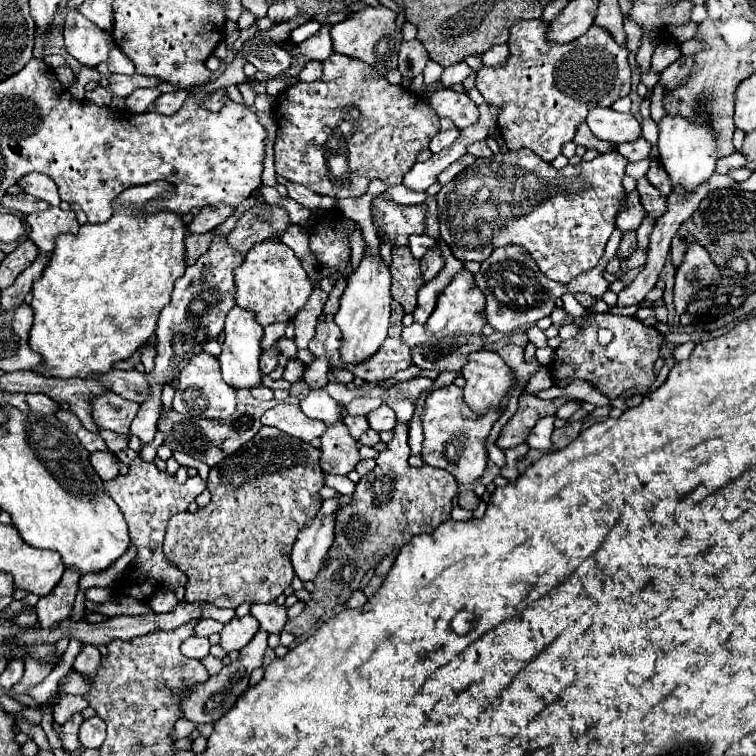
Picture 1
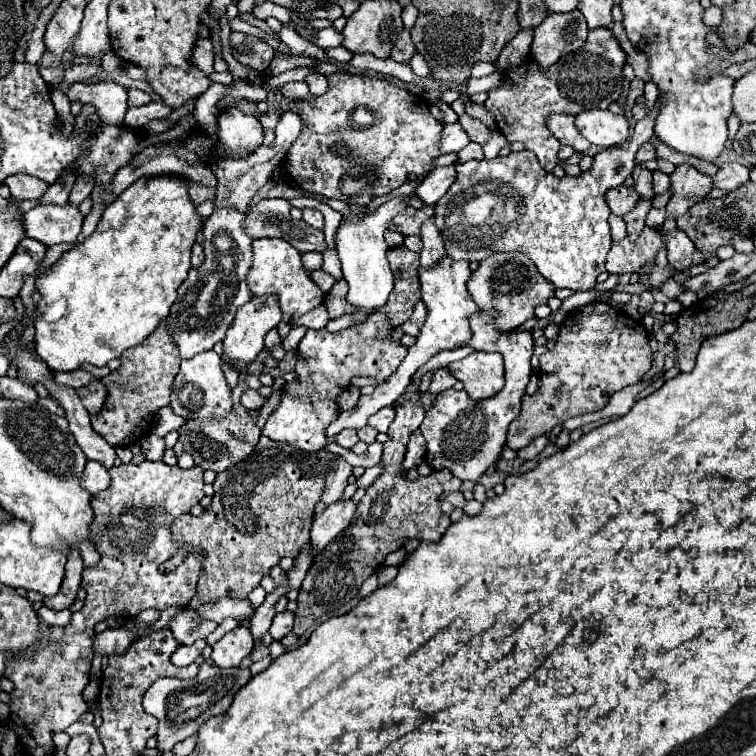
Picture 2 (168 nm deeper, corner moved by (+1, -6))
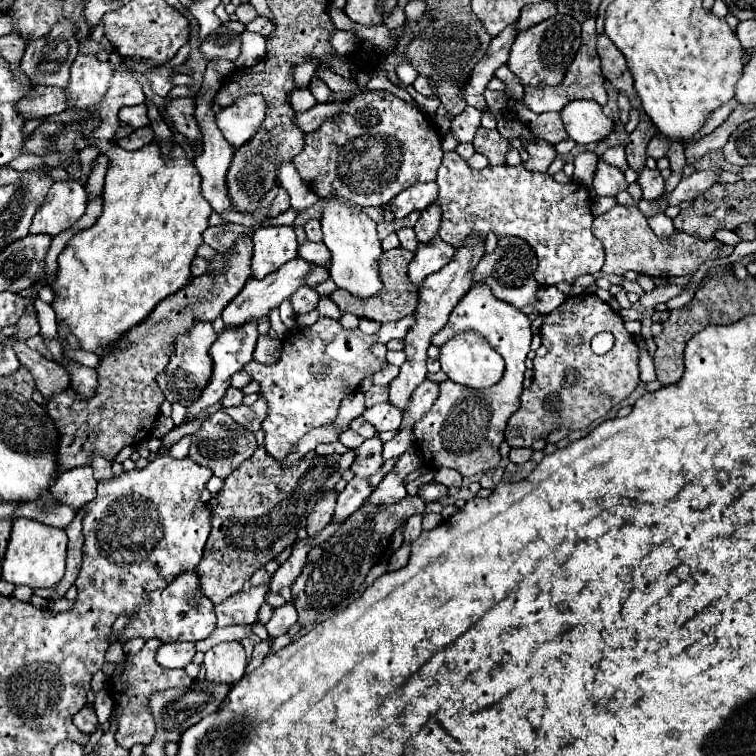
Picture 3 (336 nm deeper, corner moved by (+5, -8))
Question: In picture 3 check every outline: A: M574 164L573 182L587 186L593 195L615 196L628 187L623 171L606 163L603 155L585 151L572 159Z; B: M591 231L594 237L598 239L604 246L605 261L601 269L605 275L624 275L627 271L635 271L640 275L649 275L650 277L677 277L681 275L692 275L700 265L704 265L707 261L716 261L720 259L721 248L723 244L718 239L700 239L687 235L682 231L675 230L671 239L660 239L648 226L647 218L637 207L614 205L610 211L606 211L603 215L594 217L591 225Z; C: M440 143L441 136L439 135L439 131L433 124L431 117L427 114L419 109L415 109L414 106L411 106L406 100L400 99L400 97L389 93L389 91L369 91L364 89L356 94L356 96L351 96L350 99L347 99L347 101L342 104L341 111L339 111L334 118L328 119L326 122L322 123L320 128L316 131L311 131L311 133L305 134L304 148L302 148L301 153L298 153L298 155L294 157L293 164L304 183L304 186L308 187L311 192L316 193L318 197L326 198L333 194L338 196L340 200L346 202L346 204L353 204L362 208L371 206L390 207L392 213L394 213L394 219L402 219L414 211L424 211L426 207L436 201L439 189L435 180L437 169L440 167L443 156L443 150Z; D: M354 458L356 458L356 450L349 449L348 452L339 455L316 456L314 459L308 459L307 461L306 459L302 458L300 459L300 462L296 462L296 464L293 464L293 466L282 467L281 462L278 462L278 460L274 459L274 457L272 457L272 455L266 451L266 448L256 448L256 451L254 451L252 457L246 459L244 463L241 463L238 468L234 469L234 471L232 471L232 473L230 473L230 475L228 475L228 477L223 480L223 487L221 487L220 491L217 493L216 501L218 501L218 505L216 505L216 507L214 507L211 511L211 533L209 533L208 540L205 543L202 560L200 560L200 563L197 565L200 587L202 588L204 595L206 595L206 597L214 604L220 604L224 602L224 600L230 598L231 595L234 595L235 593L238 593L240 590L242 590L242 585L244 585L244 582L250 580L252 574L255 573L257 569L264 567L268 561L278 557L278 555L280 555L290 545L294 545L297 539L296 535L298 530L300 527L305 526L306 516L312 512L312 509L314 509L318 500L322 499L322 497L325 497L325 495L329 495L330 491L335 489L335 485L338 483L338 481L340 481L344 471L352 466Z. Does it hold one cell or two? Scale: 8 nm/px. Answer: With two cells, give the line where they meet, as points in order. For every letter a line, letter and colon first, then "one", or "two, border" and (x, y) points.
A: two, border (598, 156), (593, 172), (590, 187)
B: one
C: two, border (434, 181), (416, 182), (402, 190), (384, 205)
D: one

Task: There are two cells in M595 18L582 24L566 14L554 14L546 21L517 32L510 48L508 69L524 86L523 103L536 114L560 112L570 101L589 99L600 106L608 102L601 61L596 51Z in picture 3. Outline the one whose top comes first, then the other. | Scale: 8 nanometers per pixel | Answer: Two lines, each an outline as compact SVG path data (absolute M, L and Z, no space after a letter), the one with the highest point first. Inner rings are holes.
M557 13L538 25L517 32L509 51L507 67L520 79L524 88L557 86L564 80L564 75L580 47L581 24L579 21L570 15Z
M595 18L586 19L581 24L581 47L575 55L574 61L569 65L564 80L557 86L524 88L523 103L536 114L560 112L570 101L578 99L589 99L596 101L600 106L608 102L605 78L601 71L601 61L596 51L597 24Z

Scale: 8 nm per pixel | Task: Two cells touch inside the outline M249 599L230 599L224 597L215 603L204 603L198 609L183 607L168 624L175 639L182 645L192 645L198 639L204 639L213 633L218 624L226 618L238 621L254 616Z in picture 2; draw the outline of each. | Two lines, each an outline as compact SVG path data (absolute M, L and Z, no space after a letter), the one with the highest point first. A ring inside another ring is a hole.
M224 597L218 599L215 603L204 603L195 611L198 612L201 619L214 621L216 624L223 623L226 618L234 618L241 621L254 616L255 611L250 603L247 598L239 600Z
M190 607L180 609L168 624L175 639L182 645L192 645L198 639L204 639L218 627L214 621L203 620L199 614Z

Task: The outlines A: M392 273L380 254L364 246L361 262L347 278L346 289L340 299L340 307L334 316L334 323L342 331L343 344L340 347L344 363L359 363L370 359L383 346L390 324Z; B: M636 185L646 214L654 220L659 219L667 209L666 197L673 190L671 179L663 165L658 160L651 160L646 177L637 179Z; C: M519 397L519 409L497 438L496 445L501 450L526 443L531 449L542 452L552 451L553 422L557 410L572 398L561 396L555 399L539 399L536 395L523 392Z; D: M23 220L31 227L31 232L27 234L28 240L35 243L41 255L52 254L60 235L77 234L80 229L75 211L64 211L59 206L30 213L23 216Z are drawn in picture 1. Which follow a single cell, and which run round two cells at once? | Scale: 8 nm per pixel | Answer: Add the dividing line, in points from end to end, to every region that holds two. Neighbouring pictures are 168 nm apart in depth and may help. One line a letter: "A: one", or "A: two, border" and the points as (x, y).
A: one
B: two, border (646, 175), (646, 178), (665, 198)
C: two, border (554, 416), (543, 416), (528, 433), (526, 441)
D: one

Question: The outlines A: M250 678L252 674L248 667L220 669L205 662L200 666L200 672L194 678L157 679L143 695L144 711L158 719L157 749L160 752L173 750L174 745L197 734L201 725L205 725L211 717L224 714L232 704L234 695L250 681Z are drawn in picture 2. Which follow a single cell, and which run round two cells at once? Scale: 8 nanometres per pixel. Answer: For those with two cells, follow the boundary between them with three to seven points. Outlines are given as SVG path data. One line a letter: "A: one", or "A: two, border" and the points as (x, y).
A: one

